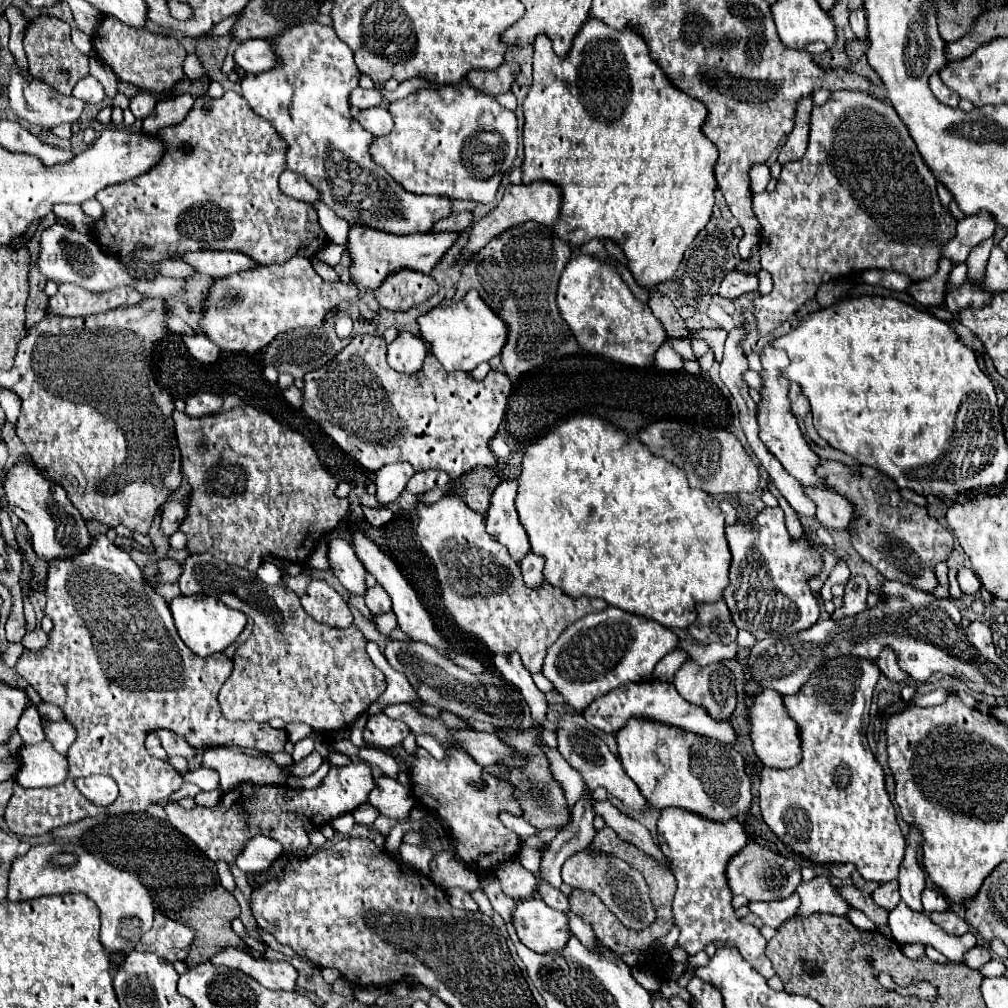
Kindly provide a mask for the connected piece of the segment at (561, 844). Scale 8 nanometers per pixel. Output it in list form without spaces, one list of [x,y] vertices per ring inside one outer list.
[[[580,799],[572,811],[572,819],[568,823],[568,829],[564,829],[550,843],[548,851],[542,853],[542,869],[536,873],[538,881],[544,879],[544,881],[552,883],[554,887],[560,887],[562,863],[592,843],[592,837],[596,834],[593,826],[594,817],[594,810],[590,802]]]

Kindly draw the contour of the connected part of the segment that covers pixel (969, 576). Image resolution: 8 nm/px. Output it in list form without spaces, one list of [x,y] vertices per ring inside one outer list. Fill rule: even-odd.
[[[958,571],[958,583],[960,583],[962,593],[968,593],[968,595],[978,593],[982,587],[974,571]]]

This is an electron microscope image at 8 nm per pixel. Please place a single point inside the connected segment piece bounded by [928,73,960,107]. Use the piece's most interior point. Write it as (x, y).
(941, 92)

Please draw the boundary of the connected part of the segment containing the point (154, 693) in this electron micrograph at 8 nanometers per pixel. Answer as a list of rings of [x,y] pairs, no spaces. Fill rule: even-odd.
[[[94,535],[92,543],[84,551],[66,559],[52,559],[48,563],[44,613],[54,623],[48,635],[48,645],[40,651],[26,649],[16,663],[16,671],[36,689],[44,703],[54,703],[64,711],[66,721],[76,727],[78,739],[66,753],[70,775],[64,785],[38,789],[14,785],[14,795],[10,797],[4,813],[4,821],[12,833],[24,837],[44,835],[62,825],[78,823],[102,813],[122,815],[146,811],[150,805],[168,799],[168,795],[176,791],[183,781],[179,772],[167,760],[150,757],[144,747],[146,733],[158,727],[182,735],[190,747],[226,745],[252,749],[258,753],[284,751],[288,741],[284,729],[274,729],[268,723],[230,723],[224,719],[216,697],[224,681],[230,677],[234,661],[224,653],[212,653],[208,657],[194,655],[178,637],[168,603],[152,587],[148,589],[140,567],[106,535]],[[86,775],[112,777],[120,789],[118,799],[110,807],[96,807],[90,803],[74,787],[74,779]]]

